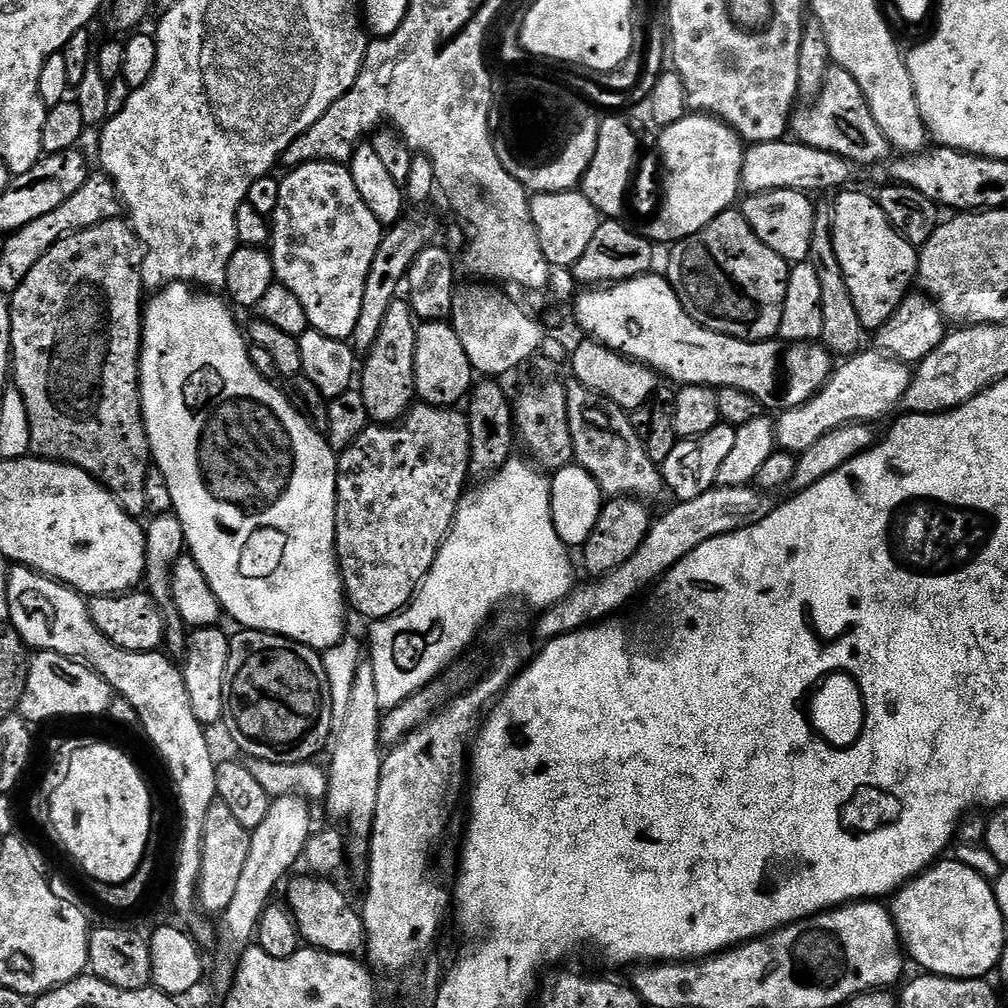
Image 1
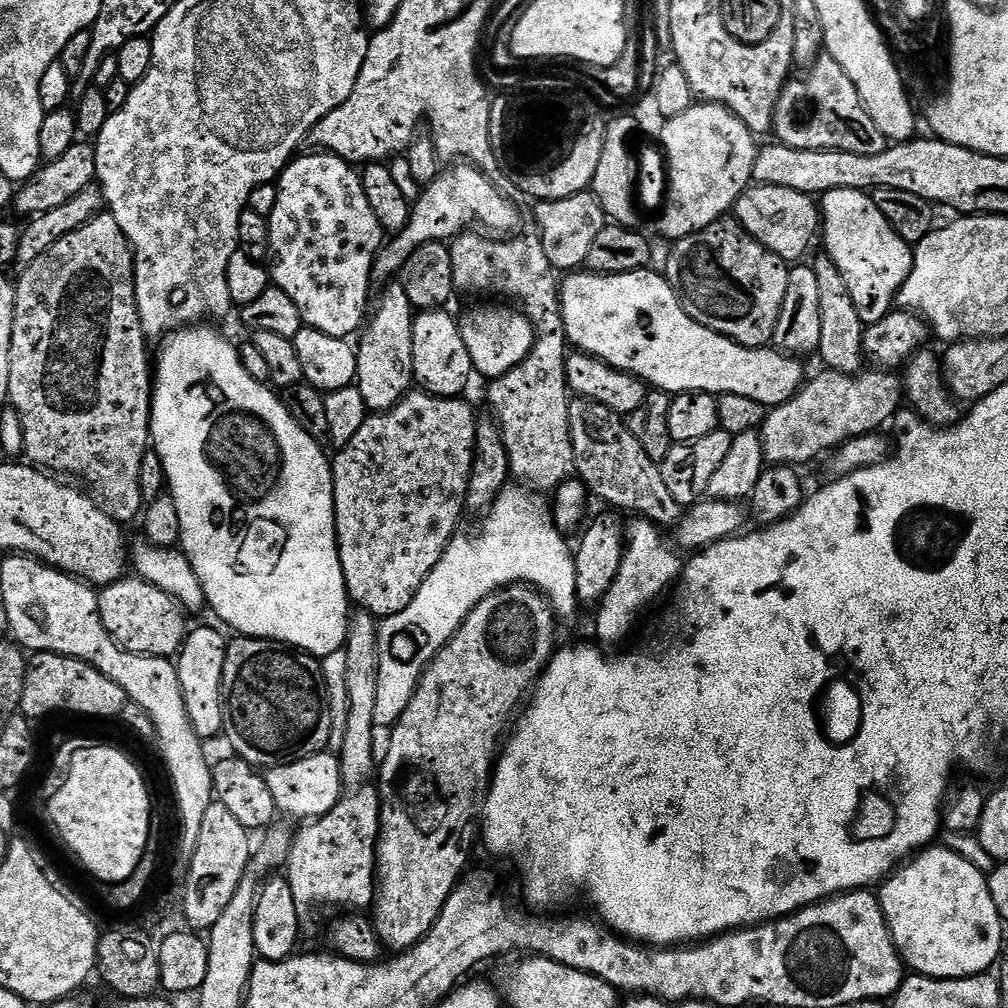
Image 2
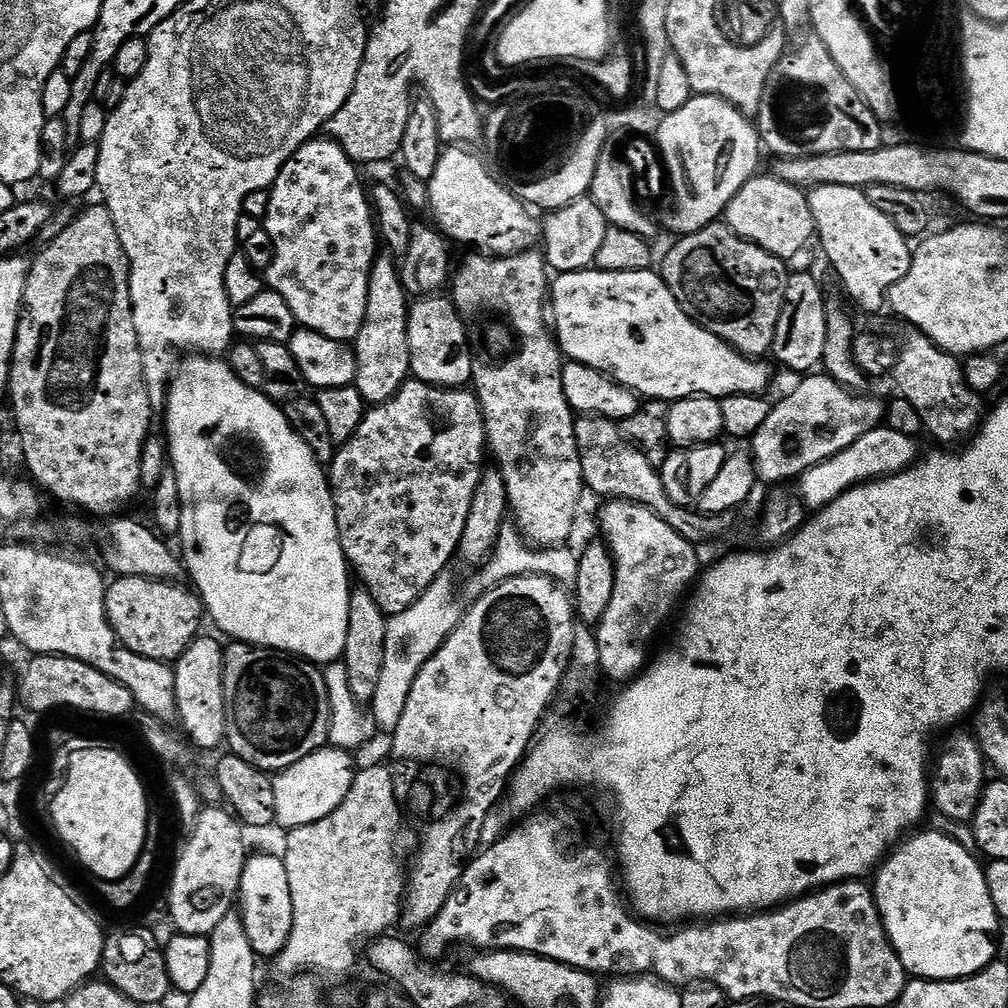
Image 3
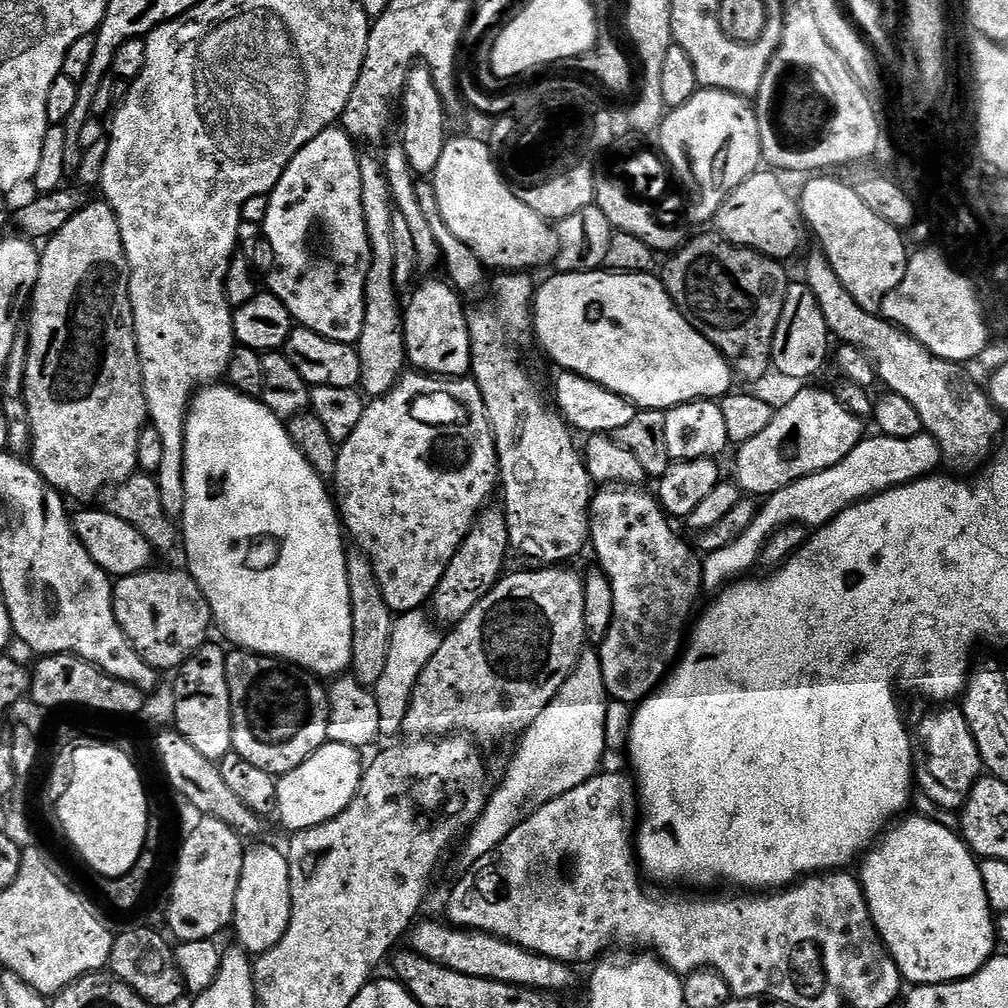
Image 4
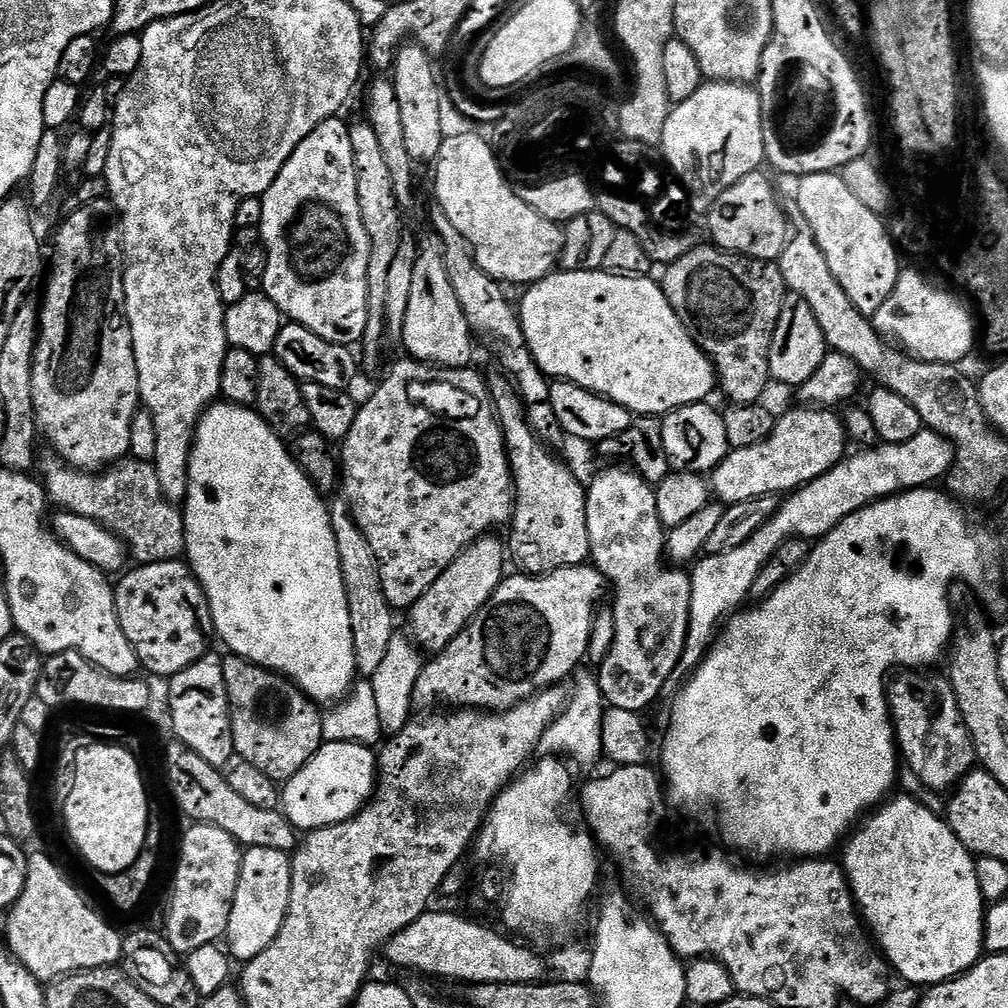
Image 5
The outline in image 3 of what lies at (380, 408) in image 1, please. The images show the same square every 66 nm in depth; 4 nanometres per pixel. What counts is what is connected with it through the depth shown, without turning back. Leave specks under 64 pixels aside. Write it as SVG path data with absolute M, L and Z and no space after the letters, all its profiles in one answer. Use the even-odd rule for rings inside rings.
M377 255L368 279L368 305L362 330L354 341L356 353L356 383L365 405L375 406L393 400L403 384L412 376L410 366L410 338L408 337L408 309L410 297L404 290L401 273L384 257Z

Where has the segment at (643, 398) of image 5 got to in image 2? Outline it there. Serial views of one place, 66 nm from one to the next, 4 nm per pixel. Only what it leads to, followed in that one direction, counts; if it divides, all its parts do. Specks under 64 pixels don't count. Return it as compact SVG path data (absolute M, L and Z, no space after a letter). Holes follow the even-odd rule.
M580 270L569 275L572 277L559 285L567 343L669 394L742 394L773 409L794 398L804 387L806 375L797 357L772 346L747 348L694 322L684 312L667 279L652 271L606 276Z

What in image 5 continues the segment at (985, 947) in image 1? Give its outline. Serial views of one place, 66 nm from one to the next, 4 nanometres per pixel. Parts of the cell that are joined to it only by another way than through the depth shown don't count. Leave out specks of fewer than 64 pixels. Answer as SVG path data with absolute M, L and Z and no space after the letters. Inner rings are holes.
M912 796L891 800L881 803L847 837L842 867L857 909L895 975L912 986L943 984L945 980L955 980L963 972L969 972L985 951L986 901L982 890L978 890L976 860L941 813L939 816L931 812Z

